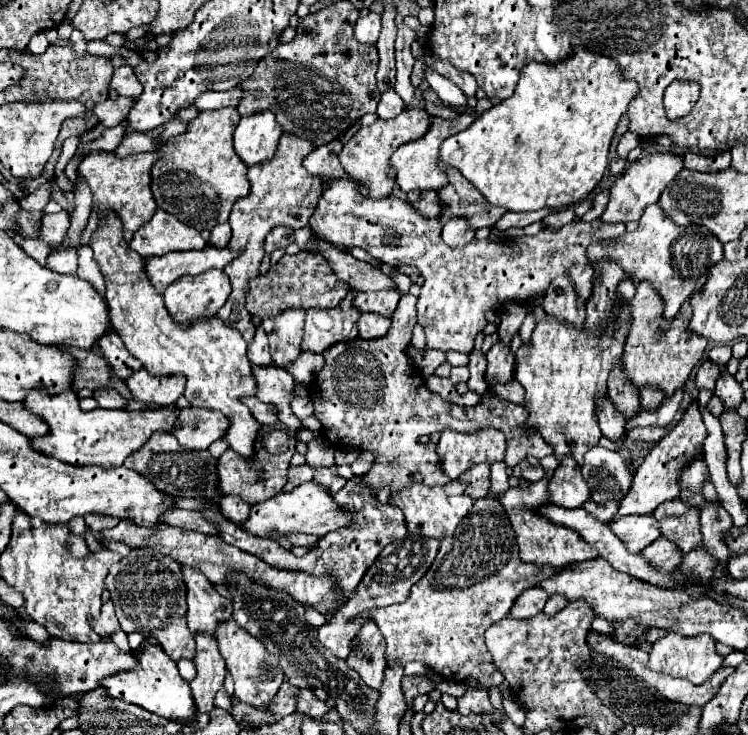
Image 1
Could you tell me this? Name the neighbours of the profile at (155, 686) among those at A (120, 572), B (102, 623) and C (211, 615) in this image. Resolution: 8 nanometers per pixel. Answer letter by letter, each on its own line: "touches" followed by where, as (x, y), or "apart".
A: touches (167, 653)
B: apart
C: apart

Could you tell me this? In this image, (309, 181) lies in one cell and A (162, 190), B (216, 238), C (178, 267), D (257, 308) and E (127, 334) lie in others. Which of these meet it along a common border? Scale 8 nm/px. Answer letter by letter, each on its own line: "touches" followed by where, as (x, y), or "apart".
A: touches (240, 196)
B: touches (231, 233)
C: touches (233, 259)
D: touches (246, 294)
E: touches (233, 328)

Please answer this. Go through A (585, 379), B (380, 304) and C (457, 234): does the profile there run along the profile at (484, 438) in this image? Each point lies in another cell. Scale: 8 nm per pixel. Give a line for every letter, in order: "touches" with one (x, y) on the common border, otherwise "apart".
A: apart
B: apart
C: apart

